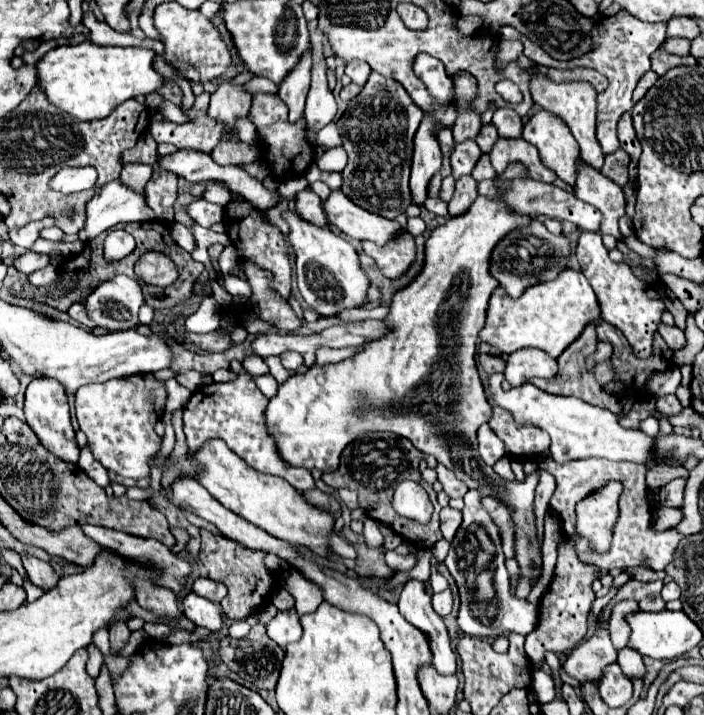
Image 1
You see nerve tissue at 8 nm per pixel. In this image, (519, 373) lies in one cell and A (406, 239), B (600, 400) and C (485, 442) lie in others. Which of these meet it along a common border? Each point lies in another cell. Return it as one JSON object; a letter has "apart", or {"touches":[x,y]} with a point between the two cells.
{"A":"apart","B":{"touches":[546,378]},"C":"apart"}

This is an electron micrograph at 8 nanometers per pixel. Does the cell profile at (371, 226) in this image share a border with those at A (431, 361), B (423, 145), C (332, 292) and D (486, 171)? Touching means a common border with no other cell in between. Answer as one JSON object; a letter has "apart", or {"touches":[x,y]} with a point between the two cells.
{"A":"apart","B":"apart","C":{"touches":[339,233]},"D":"apart"}

